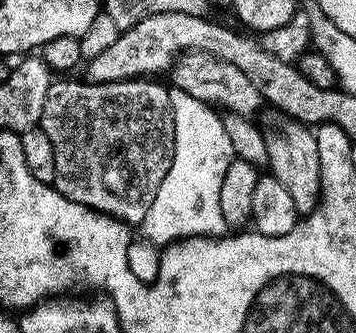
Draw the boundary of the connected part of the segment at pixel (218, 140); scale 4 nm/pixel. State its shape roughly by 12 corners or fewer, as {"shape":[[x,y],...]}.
{"shape":[[171,91],[174,157],[140,231],[157,246],[223,231],[219,113]]}

